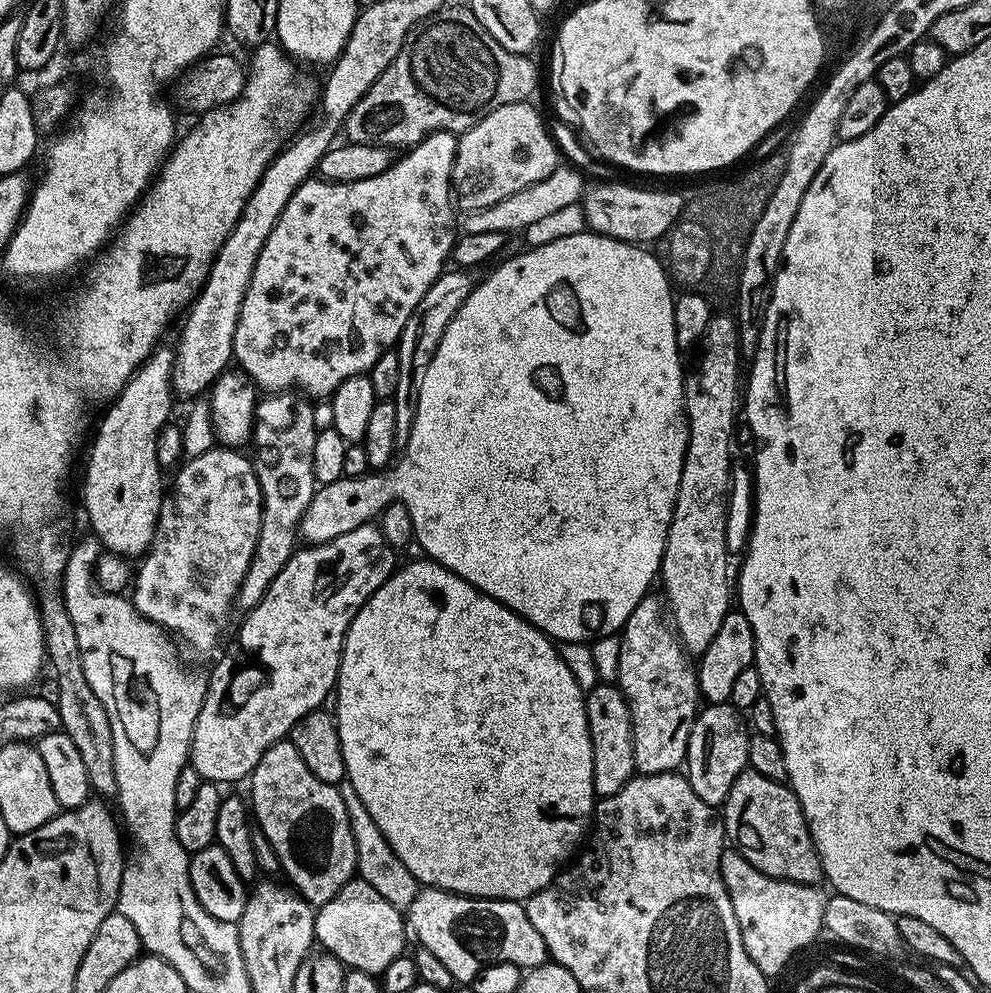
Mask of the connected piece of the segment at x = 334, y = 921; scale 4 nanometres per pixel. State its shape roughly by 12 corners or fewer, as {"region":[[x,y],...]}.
{"region":[[370,882],[315,909],[315,943],[379,977],[405,955],[405,917]]}

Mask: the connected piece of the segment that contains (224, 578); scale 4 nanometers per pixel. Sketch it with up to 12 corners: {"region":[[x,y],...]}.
{"region":[[243,451],[175,469],[130,602],[208,652],[260,537]]}

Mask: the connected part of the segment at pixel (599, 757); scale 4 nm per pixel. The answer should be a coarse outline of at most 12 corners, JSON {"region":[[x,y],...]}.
{"region":[[601,682],[584,705],[594,790],[618,794],[636,772],[624,692]]}

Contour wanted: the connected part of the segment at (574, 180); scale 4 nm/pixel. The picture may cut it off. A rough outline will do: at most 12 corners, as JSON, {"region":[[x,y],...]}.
{"region":[[579,167],[469,211],[463,231],[511,234],[581,199]]}

